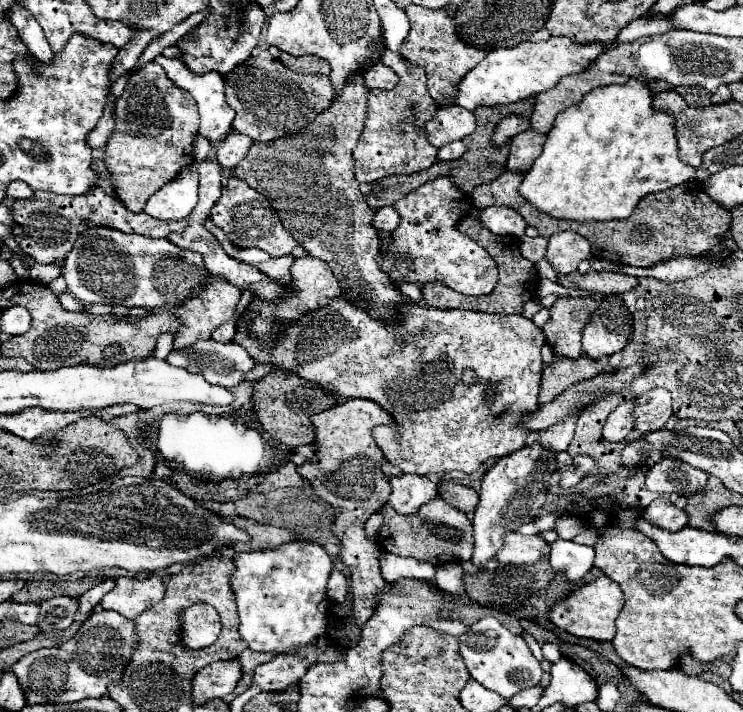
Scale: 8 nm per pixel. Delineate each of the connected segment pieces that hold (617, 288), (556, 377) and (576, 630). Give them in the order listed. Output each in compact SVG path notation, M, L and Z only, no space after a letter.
M588 271L586 275L560 275L558 283L568 287L568 289L584 289L590 293L600 293L600 295L624 295L638 287L636 277L620 275L620 273L596 273Z
M554 355L554 363L550 367L544 367L542 373L542 385L540 385L540 405L546 405L554 401L560 393L564 393L568 387L592 379L606 371L608 357L604 359L588 359L586 355L580 359L564 359Z
M600 577L592 583L586 583L584 587L576 589L564 601L556 603L550 611L550 619L554 625L558 625L560 629L564 629L572 635L590 637L596 641L612 641L614 633L616 633L614 621L618 619L622 607L624 607L624 595L622 595L618 583L614 583L608 577Z

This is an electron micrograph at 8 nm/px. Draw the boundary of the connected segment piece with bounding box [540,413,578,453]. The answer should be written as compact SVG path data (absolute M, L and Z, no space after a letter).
M574 413L572 417L566 417L564 421L554 423L552 427L548 427L546 431L542 431L540 435L540 445L548 451L566 451L568 443L572 441L574 435L574 423L576 423L578 413Z

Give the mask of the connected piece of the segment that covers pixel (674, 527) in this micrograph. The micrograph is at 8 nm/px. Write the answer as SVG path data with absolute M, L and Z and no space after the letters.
M658 497L654 499L644 511L642 511L642 517L652 523L654 527L658 529L664 529L664 531L678 531L686 525L688 517L682 509L670 505L666 501L666 497Z

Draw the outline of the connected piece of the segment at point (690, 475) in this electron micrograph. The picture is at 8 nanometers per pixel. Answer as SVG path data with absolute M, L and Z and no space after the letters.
M662 459L654 463L646 473L646 487L660 495L680 495L690 497L704 491L708 475L700 469L688 467L678 459Z

